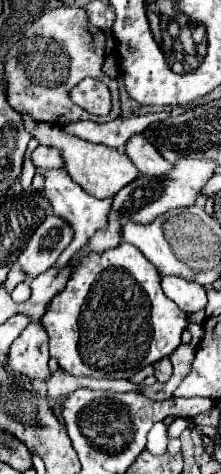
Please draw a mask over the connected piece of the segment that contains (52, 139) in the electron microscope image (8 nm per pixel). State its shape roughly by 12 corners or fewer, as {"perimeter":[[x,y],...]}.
{"perimeter":[[23,115],[41,145],[99,199],[139,177],[125,153]]}

